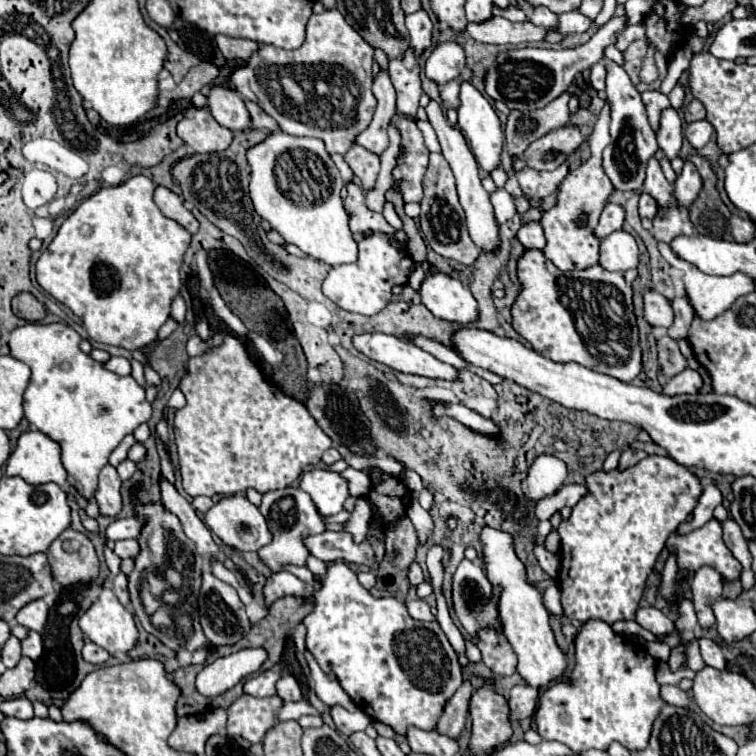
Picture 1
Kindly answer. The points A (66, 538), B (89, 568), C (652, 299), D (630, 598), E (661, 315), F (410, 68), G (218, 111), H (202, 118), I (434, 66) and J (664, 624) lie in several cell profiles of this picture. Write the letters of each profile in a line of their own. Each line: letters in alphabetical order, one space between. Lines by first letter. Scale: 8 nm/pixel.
A B
C E
D
F
G
H
I
J

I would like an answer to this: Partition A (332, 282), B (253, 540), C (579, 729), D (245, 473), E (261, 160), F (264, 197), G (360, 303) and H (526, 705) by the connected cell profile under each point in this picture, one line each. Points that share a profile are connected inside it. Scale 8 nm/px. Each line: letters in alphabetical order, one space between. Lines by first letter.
A G
B
C
D
E F
H

